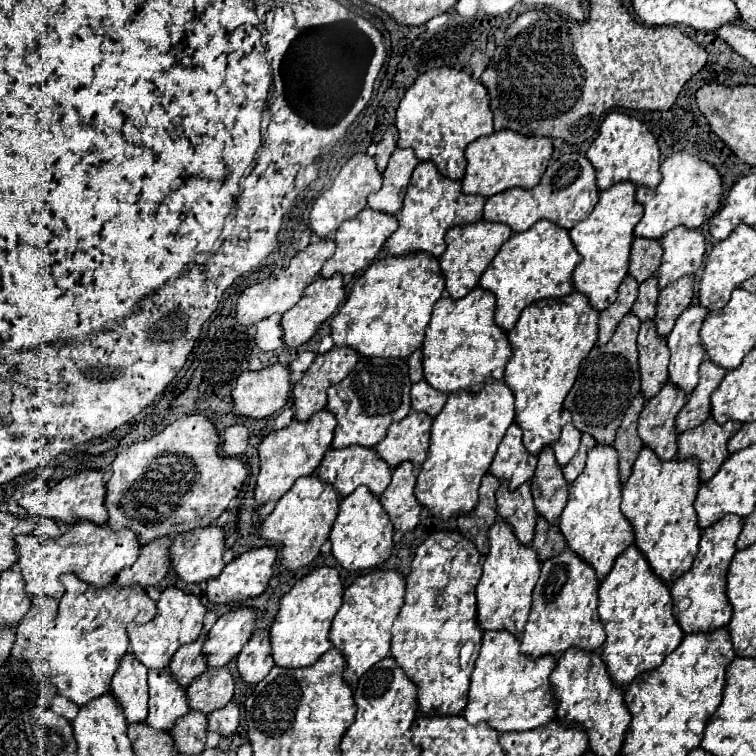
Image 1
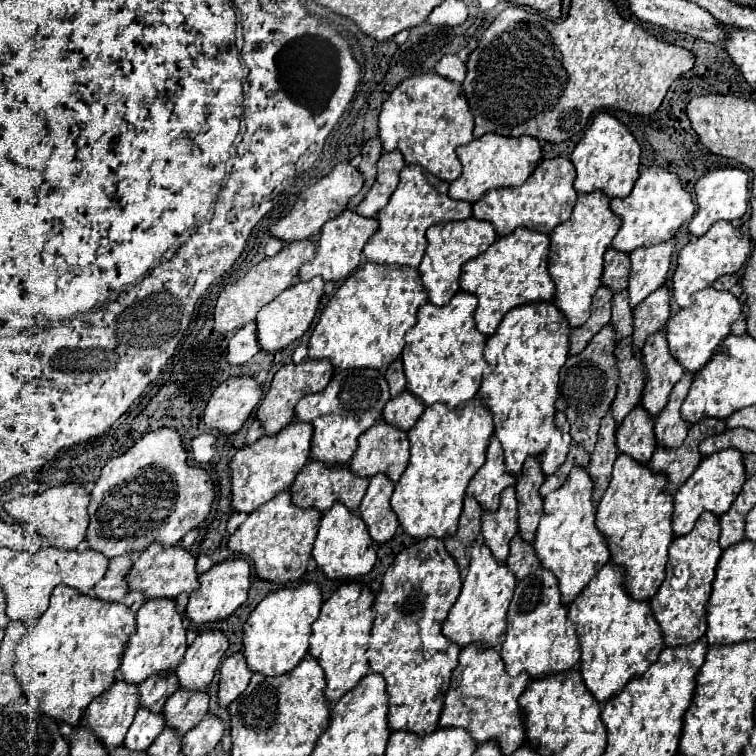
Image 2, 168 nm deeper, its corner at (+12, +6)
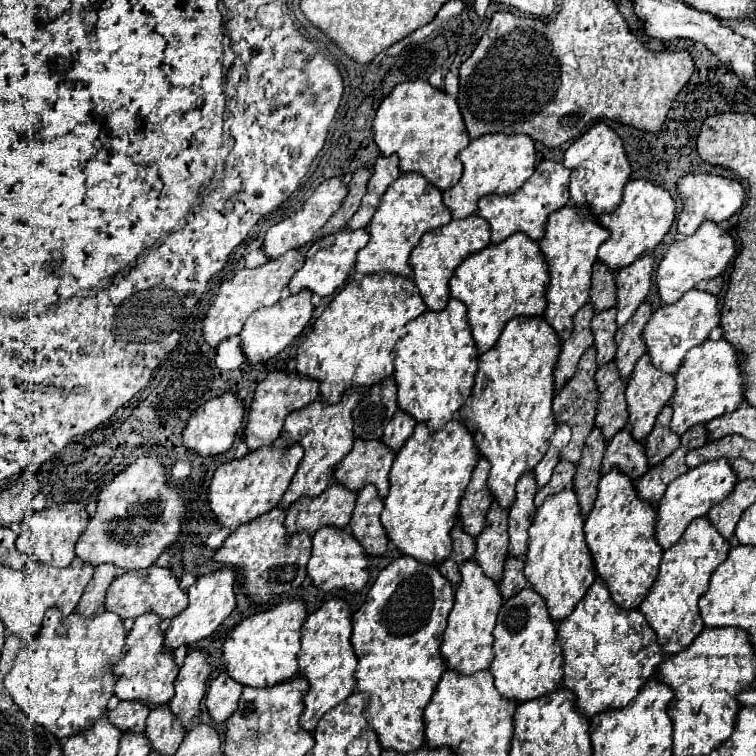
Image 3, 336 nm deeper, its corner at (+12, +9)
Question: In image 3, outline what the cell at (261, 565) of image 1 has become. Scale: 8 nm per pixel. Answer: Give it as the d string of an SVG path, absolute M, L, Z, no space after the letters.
M222 567L214 573L200 575L196 583L188 587L188 607L176 615L166 629L166 647L176 649L180 645L192 645L202 637L208 637L236 607L234 587L238 583L238 571L232 567Z

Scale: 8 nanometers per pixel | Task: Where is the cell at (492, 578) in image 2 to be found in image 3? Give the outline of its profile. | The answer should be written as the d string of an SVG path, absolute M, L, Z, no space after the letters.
M468 559L460 565L462 571L462 581L456 589L456 601L448 617L448 627L442 635L442 645L440 651L448 663L450 669L456 669L464 675L474 673L476 669L488 669L488 665L494 659L494 627L496 627L496 617L498 611L504 603L504 597L500 593L500 587L494 579L490 579L482 567L474 561Z

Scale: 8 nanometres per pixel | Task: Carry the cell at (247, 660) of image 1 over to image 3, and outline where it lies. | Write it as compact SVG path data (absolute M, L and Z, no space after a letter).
M220 671L218 677L210 683L206 695L206 707L216 723L224 723L236 711L240 693L242 685L234 681L226 671Z

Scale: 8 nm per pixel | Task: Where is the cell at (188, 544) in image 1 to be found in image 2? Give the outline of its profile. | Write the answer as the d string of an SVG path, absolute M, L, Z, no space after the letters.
M160 544L148 546L138 556L138 560L134 562L126 582L128 582L128 592L140 592L140 594L144 594L146 600L152 600L152 598L176 600L178 594L182 594L182 592L192 594L200 586L198 574L196 574L196 558L186 548L180 548L180 546L164 548Z

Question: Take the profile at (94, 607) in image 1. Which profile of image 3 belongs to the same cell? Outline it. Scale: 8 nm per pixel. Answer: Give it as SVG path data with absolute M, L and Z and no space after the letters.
M52 607L46 611L40 633L16 653L14 667L6 675L4 687L12 695L14 703L18 703L34 723L40 723L58 739L74 735L74 731L80 731L80 727L86 727L92 723L92 719L104 715L106 703L112 697L116 685L114 665L126 657L126 637L128 633L124 629L124 621L116 613L104 611L96 613L94 617L84 617L80 613L76 615L74 611L68 617L62 617L58 607Z

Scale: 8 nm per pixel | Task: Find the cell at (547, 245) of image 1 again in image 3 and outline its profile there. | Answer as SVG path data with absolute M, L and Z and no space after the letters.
M514 233L502 243L492 243L486 249L468 255L450 279L450 295L468 307L468 323L474 341L484 353L496 343L506 321L518 315L532 317L544 313L548 283L548 263L538 243L526 233Z

